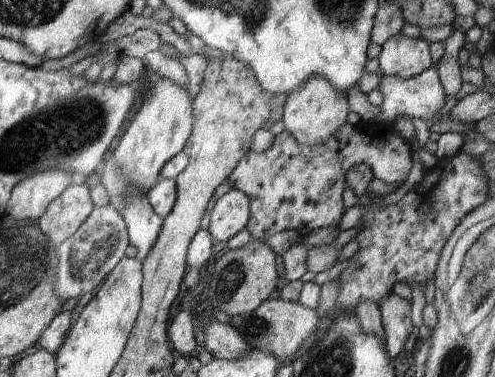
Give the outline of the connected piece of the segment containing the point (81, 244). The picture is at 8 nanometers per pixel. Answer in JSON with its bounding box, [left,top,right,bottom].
[56,206,130,306]

